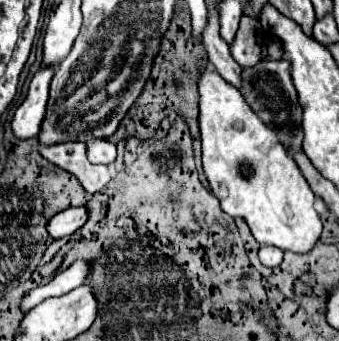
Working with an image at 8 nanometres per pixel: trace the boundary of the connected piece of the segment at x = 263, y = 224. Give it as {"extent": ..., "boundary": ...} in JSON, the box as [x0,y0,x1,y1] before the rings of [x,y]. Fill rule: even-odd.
{"extent":[199,71,323,255],"boundary":[[[203,71],[199,95],[203,171],[223,211],[231,217],[245,219],[261,245],[273,245],[301,255],[313,251],[323,229],[313,207],[315,193],[283,145],[277,143],[275,133],[247,107],[239,89],[227,83],[217,71]]]}

